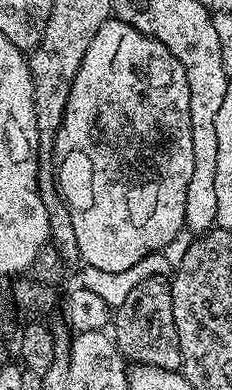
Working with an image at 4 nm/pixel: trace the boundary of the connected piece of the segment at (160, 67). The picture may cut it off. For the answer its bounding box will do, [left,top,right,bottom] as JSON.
[54,17,192,275]

